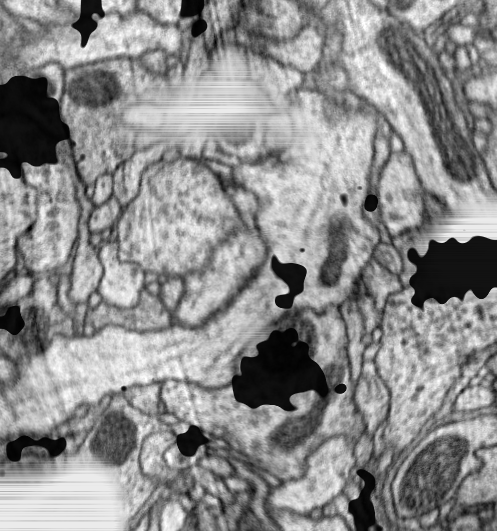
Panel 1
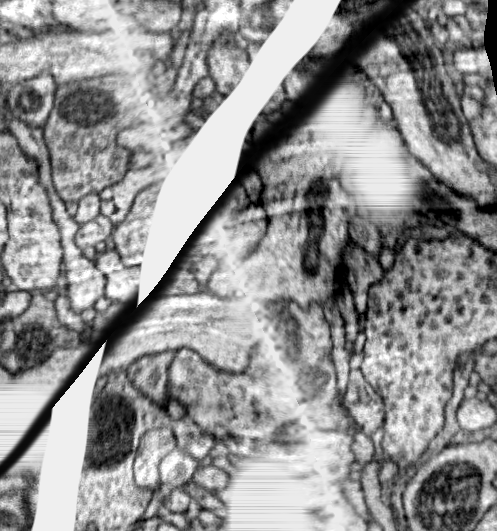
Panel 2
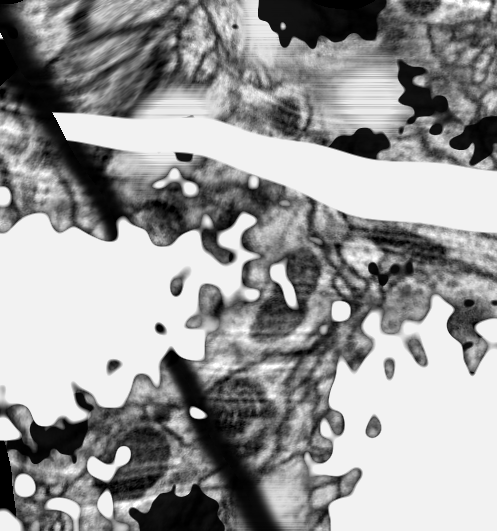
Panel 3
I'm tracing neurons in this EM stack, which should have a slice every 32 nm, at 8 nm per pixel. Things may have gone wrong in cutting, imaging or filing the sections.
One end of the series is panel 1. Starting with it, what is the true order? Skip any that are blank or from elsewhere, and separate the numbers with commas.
1, 2, 3

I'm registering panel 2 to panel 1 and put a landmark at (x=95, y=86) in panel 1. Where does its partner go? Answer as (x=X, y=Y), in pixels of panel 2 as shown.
(x=88, y=103)

